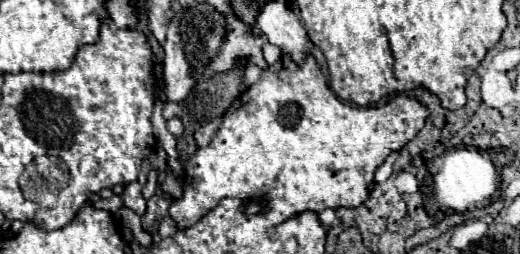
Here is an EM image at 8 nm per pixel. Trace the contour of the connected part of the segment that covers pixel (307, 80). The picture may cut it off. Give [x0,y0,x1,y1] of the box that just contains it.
[170,56,428,230]

